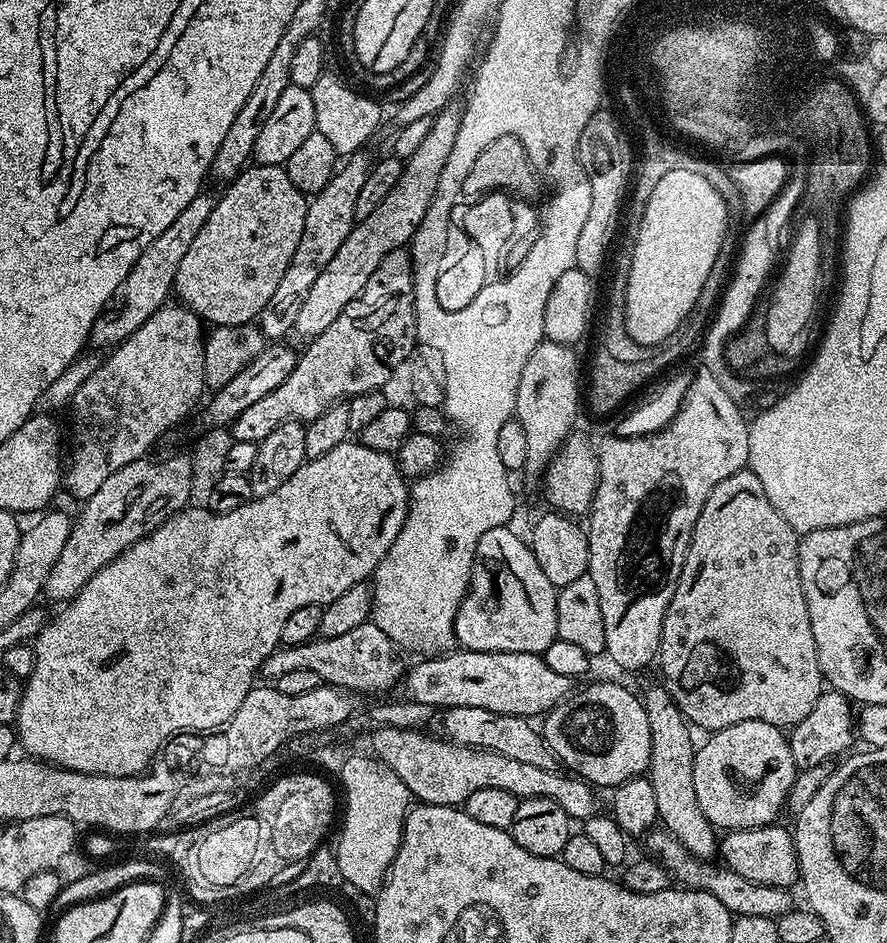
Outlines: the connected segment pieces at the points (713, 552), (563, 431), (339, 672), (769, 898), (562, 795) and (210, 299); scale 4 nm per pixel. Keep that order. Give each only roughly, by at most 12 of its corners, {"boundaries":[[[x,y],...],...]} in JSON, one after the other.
{"boundaries":[[[722,478],[662,622],[689,725],[791,726],[822,677],[797,532]],[[545,339],[518,378],[514,419],[539,477],[582,408],[575,347]],[[374,623],[281,646],[264,659],[275,682],[314,670],[325,684],[388,692],[401,683],[392,640]],[[669,832],[647,833],[647,855],[688,890],[714,894],[733,917],[775,918],[789,889],[711,868]],[[394,726],[371,755],[419,803],[462,806],[491,786],[597,815],[587,780]],[[245,167],[178,266],[179,303],[250,323],[286,274],[309,197]]]}

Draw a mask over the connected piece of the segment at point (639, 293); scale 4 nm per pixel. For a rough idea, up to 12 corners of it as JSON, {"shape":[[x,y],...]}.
{"shape":[[670,170],[632,244],[625,326],[663,345],[720,259],[728,204]]}

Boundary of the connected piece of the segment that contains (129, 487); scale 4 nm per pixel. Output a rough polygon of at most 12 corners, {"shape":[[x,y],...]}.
{"shape":[[141,457],[75,517],[43,599],[73,600],[191,501],[192,462]]}

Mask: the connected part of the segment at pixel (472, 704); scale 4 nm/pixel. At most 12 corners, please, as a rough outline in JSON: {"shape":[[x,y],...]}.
{"shape":[[452,650],[407,669],[434,710],[543,717],[574,681],[534,652]]}

